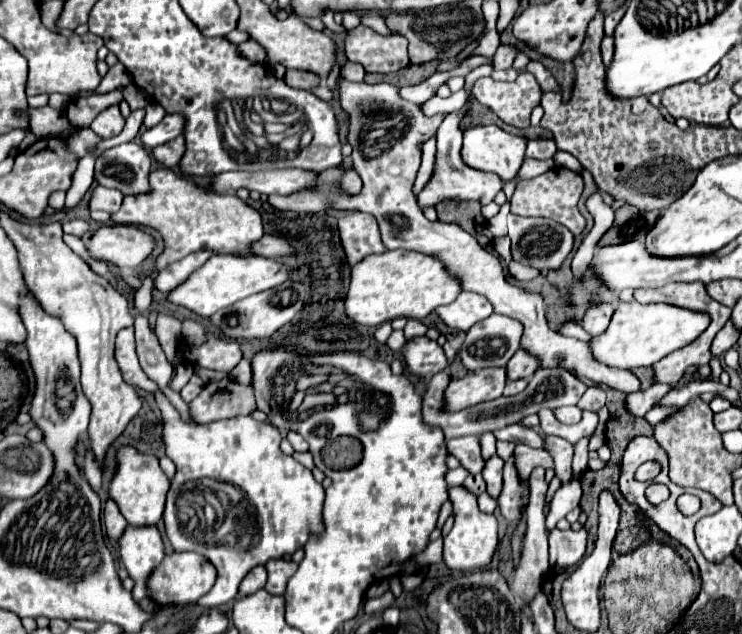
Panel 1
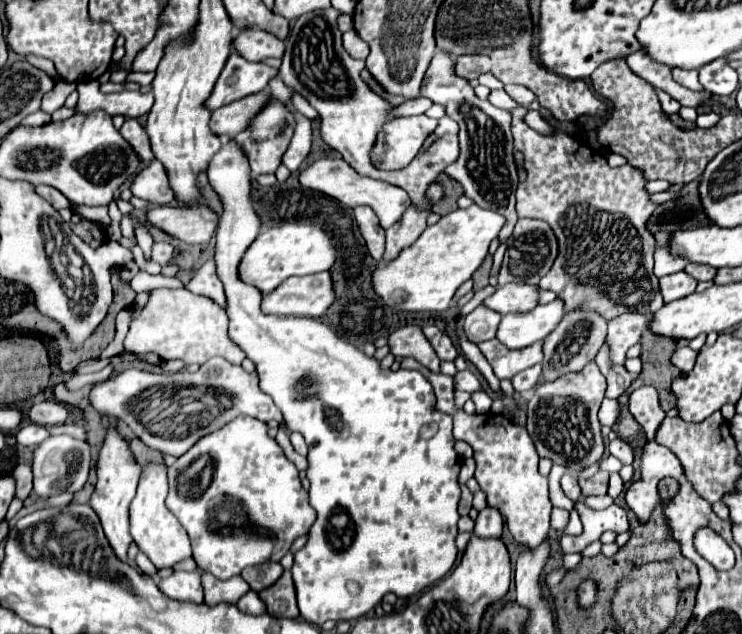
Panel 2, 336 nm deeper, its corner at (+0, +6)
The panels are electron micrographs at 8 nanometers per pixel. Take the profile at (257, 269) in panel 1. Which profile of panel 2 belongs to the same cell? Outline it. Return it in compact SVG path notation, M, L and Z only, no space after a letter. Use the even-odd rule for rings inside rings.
M281 221L269 231L261 233L251 243L239 265L239 277L243 277L243 281L255 285L257 289L261 289L263 295L267 295L293 275L311 275L319 271L329 271L333 265L335 265L335 245L319 225Z

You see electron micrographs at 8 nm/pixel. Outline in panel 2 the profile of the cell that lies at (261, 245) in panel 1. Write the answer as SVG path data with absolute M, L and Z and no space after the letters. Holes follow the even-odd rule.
M207 261L203 263L197 273L193 275L193 279L187 283L187 289L191 293L197 293L197 295L205 295L209 299L213 299L217 305L225 307L227 301L225 301L225 293L223 293L223 285L215 273L215 261Z

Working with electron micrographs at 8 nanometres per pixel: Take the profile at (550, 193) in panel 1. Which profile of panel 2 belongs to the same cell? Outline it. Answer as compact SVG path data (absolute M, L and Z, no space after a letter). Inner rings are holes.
M517 107L513 113L513 144L516 151L523 153L523 167L527 171L527 181L517 185L517 215L543 219L551 225L557 241L559 255L551 271L539 281L539 287L555 291L559 299L567 303L565 313L577 307L599 309L605 319L615 319L625 311L631 313L655 313L663 307L663 297L659 291L659 279L653 273L653 253L655 237L647 231L647 221L657 209L645 191L645 175L631 167L623 165L619 169L609 167L605 155L593 151L589 145L583 145L577 137L557 131L553 135L541 135L523 123L527 107Z

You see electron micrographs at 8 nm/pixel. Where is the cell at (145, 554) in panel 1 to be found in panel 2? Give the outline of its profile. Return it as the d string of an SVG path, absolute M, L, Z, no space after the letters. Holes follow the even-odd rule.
M175 571L171 577L163 579L159 583L159 589L163 595L175 601L187 601L187 603L203 603L203 585L201 585L201 573L185 573L185 571Z

